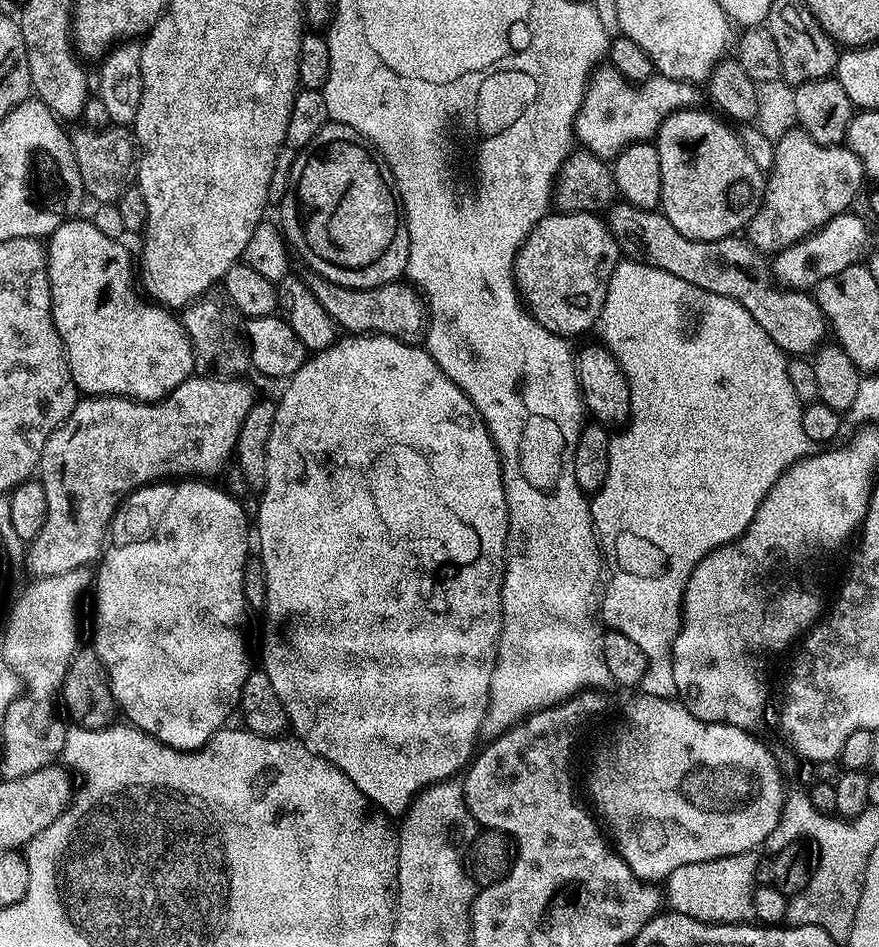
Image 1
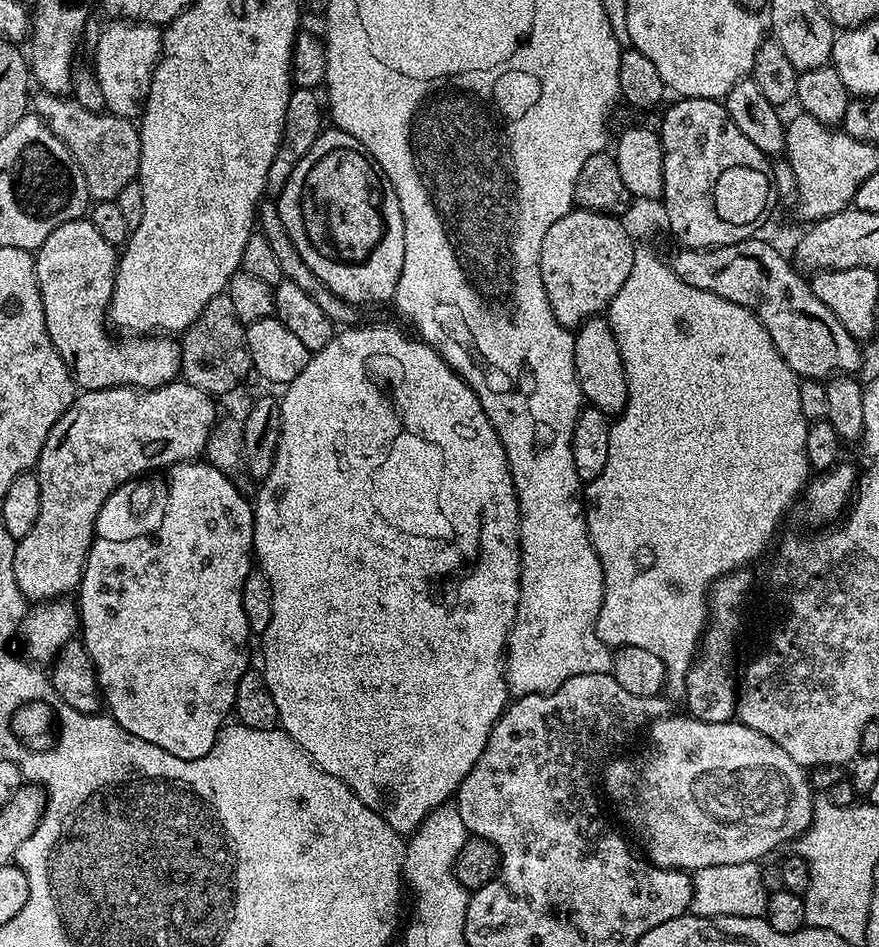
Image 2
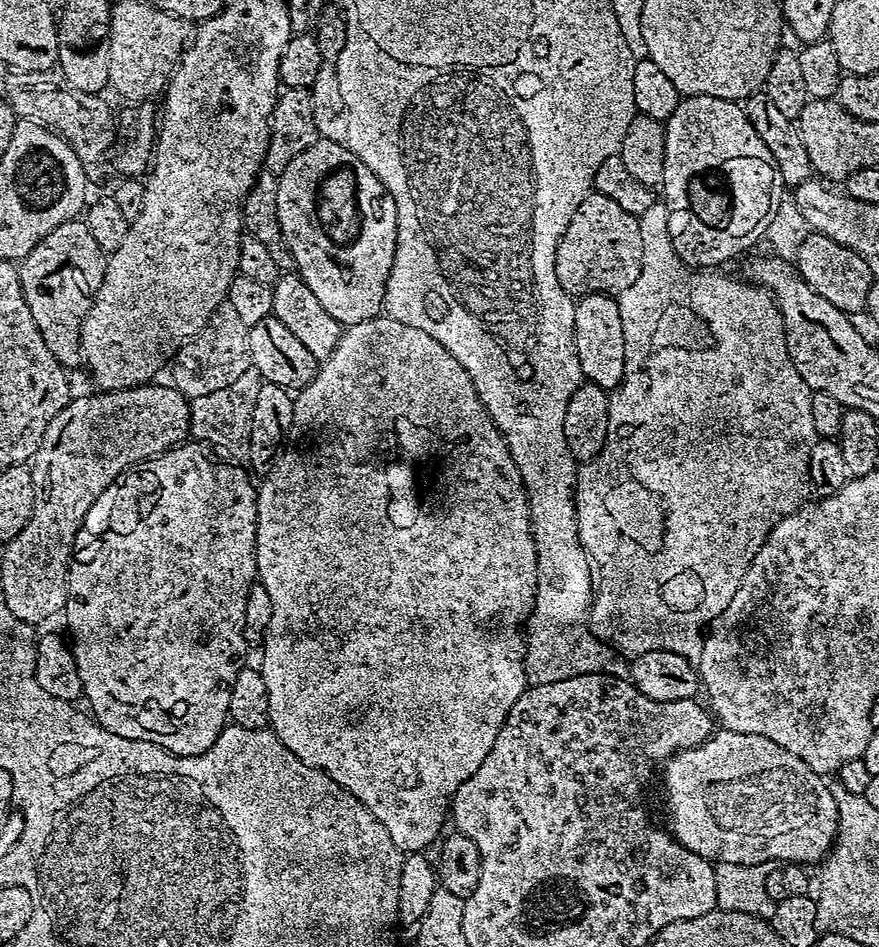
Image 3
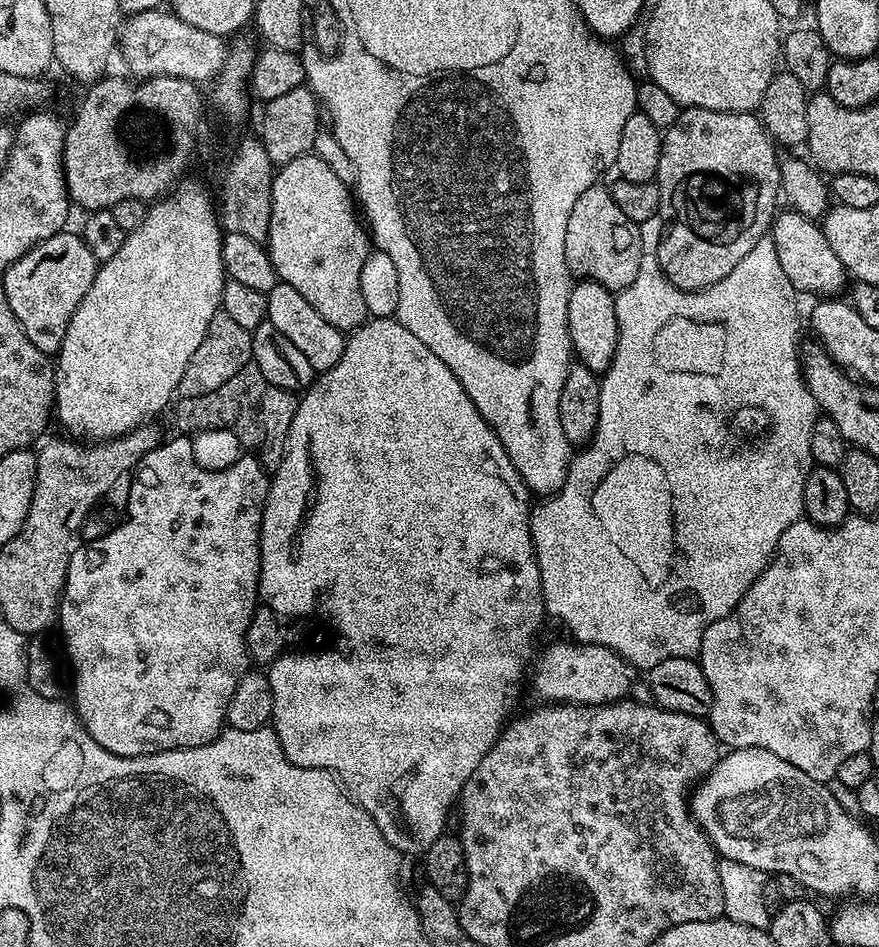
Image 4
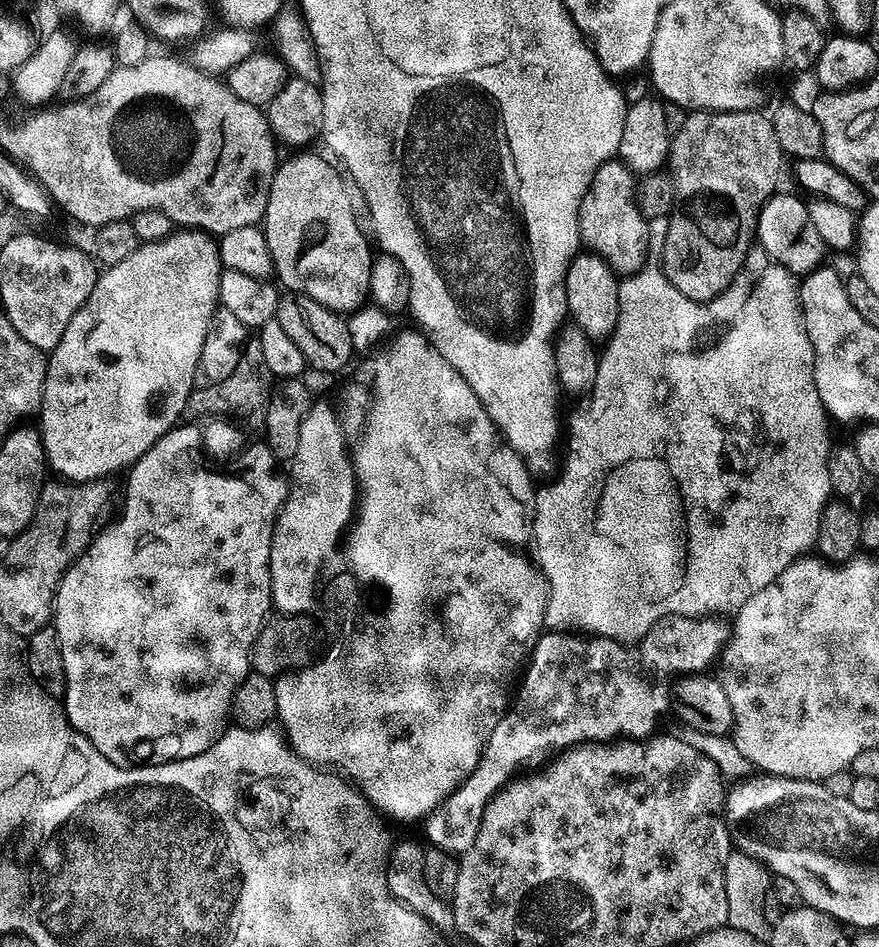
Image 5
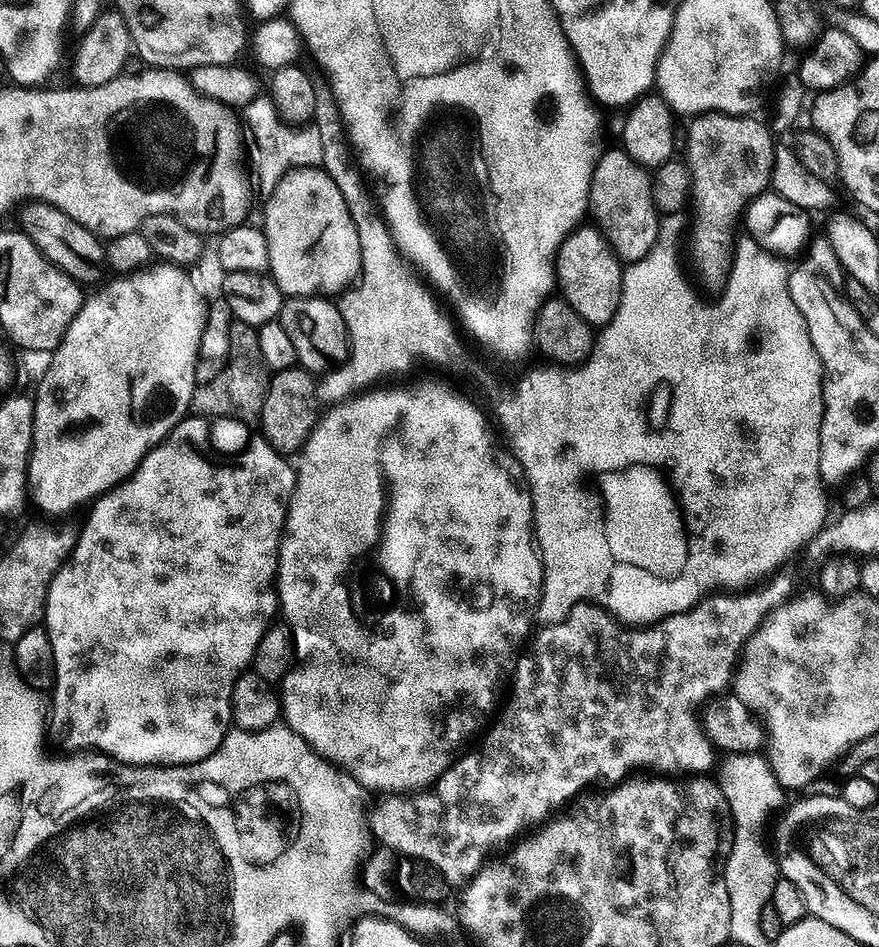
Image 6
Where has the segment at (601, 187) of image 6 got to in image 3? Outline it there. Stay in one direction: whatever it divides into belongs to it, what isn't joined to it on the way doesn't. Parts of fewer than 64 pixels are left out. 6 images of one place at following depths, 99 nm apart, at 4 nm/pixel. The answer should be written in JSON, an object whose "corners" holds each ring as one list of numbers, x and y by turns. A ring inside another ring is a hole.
{"corners":[[589,192,582,206,578,206,574,218,570,218,570,226,566,226,566,234,560,236,556,247,556,273,562,290,573,298,592,294,619,297,621,292,630,290,642,270,642,234,638,234,639,225,639,219,626,214,618,202,611,201,601,192]]}

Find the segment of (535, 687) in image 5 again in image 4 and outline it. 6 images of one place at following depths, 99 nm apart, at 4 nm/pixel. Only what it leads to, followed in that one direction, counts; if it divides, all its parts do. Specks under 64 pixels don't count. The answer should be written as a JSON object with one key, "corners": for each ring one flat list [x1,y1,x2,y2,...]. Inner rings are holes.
{"corners":[[563,638,540,656,532,684,540,691,541,701,566,704,611,704,625,699,632,688,634,669,614,650,601,644,581,644]]}

